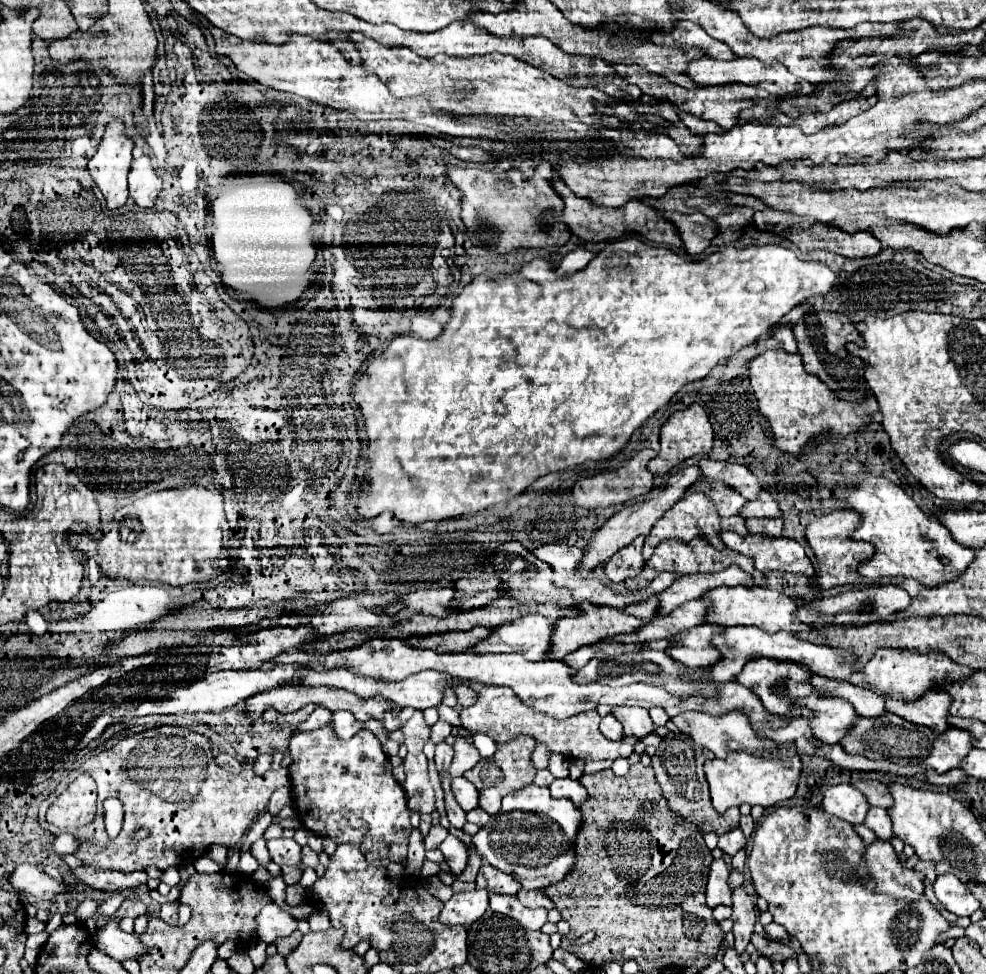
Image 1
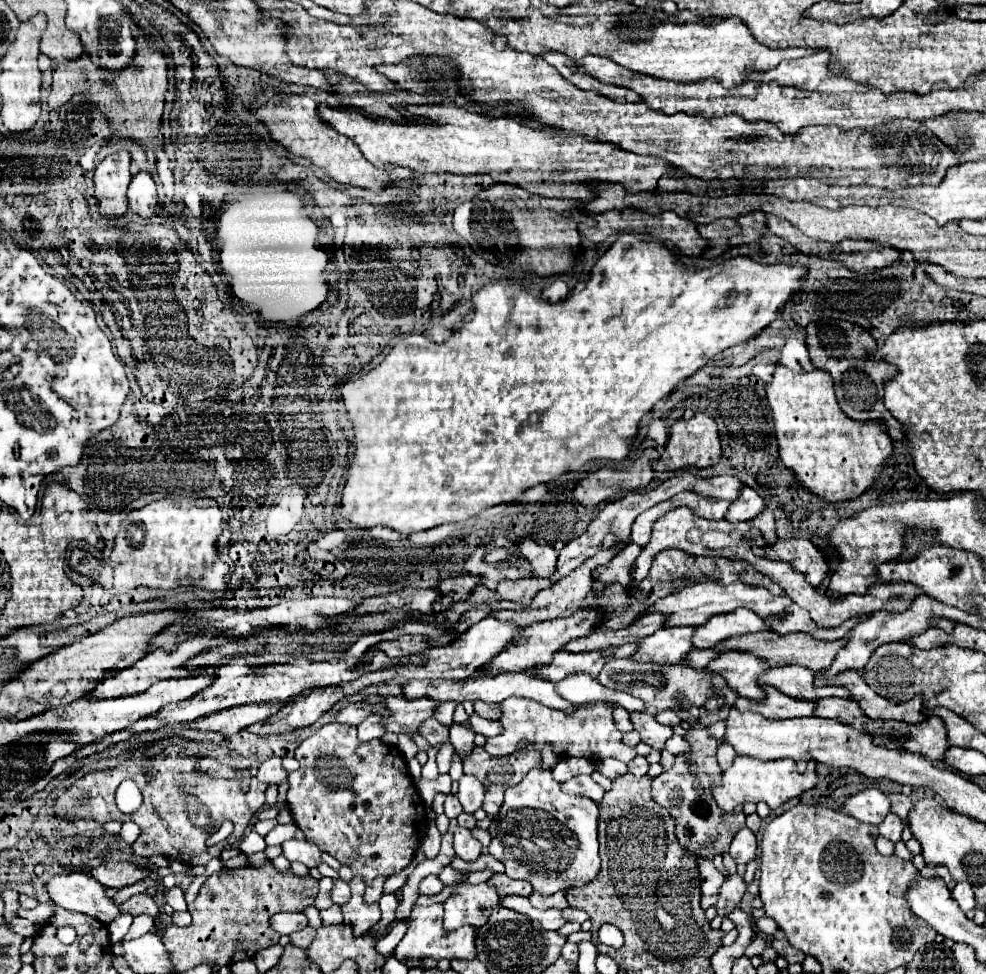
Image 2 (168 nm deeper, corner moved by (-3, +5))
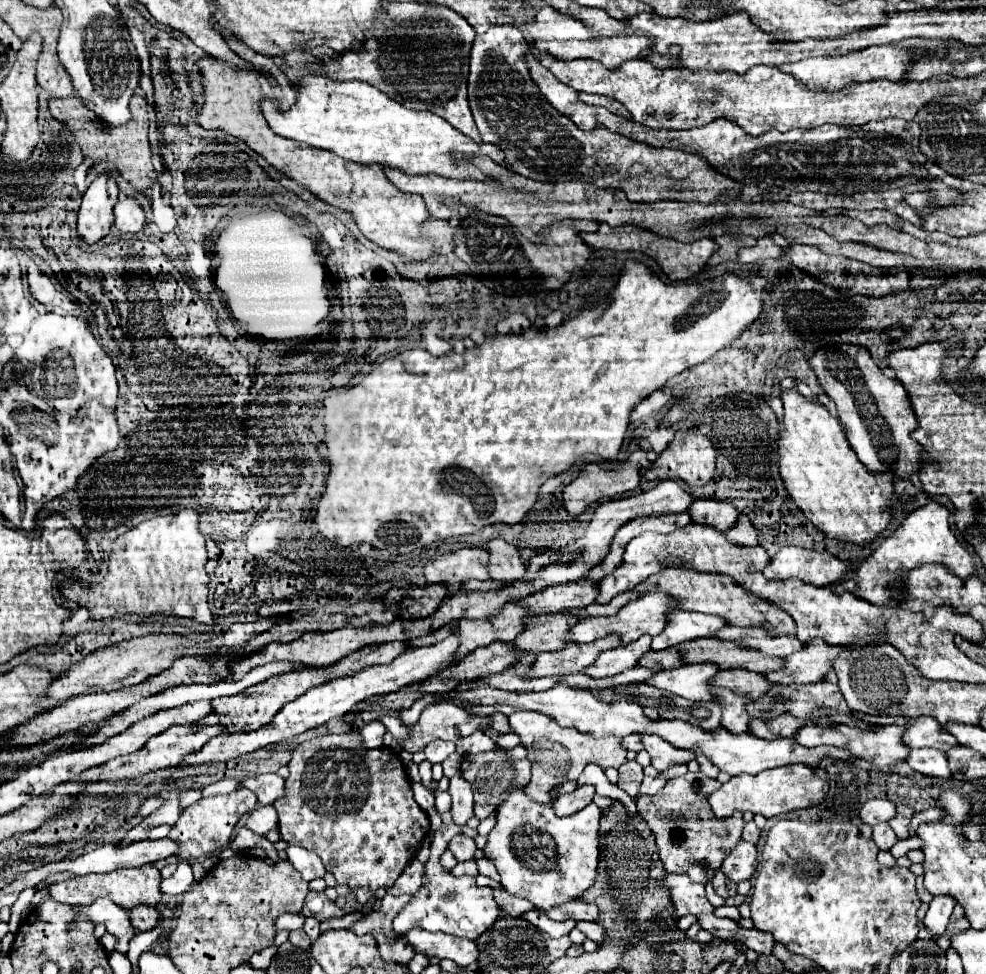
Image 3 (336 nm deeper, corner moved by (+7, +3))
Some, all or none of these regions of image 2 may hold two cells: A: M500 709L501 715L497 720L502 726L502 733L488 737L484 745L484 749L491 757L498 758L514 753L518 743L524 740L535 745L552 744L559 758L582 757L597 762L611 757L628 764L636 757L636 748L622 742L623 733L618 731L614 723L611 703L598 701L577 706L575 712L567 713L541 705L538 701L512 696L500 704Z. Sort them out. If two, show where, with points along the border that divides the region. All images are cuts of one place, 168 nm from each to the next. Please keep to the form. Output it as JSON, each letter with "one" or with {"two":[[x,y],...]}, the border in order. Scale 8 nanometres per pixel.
{"A":"one"}

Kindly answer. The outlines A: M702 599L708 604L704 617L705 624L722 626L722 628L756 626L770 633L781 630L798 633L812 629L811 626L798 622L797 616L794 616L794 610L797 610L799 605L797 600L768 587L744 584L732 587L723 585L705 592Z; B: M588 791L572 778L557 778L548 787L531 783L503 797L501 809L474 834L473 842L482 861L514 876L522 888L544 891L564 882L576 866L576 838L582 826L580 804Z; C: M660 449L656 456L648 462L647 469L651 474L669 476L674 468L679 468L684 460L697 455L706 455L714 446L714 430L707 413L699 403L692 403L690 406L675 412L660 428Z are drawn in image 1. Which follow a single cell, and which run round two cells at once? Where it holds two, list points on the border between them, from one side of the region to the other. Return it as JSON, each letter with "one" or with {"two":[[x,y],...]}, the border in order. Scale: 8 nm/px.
{"A":"one","B":{"two":[[548,787],[549,793],[553,797],[568,797],[579,807]]},"C":"one"}

